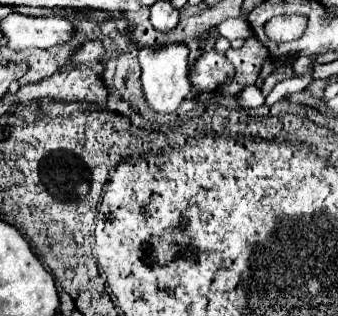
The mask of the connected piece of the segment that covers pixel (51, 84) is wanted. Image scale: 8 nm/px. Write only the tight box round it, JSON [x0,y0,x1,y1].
[17,41,107,105]

